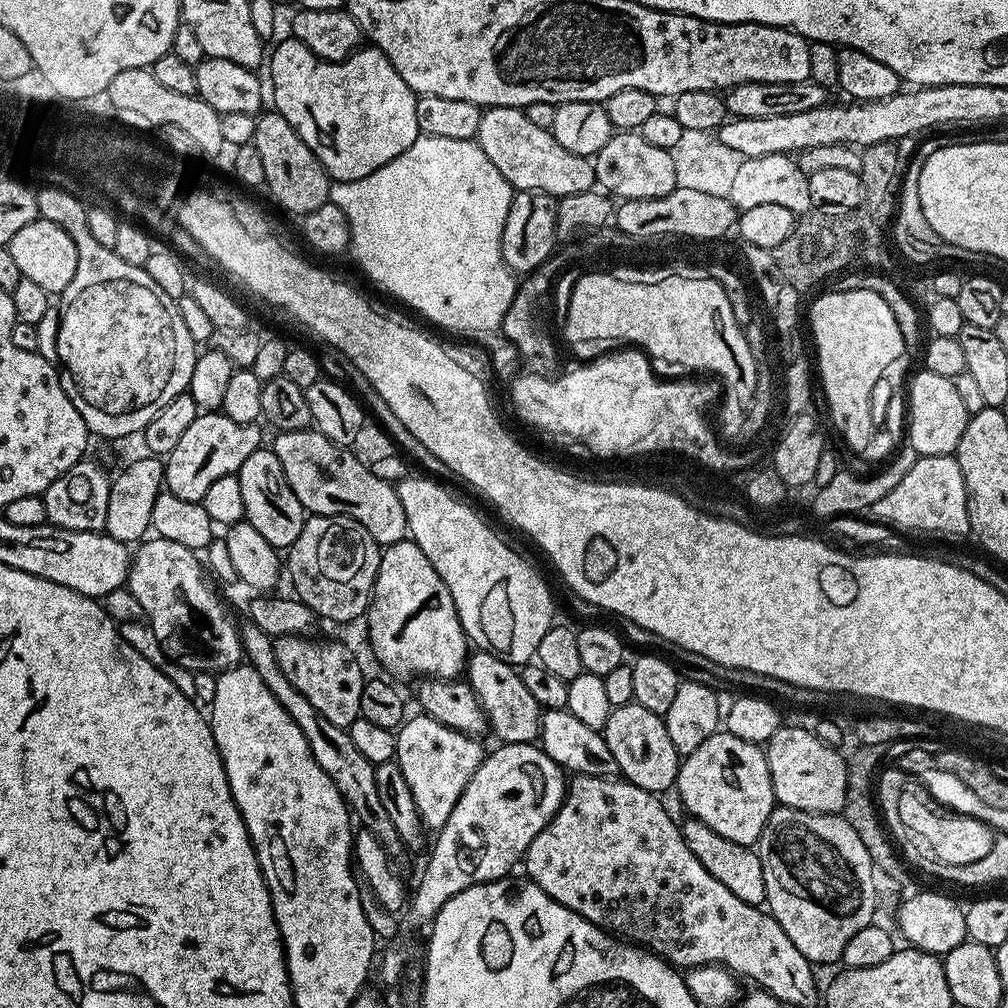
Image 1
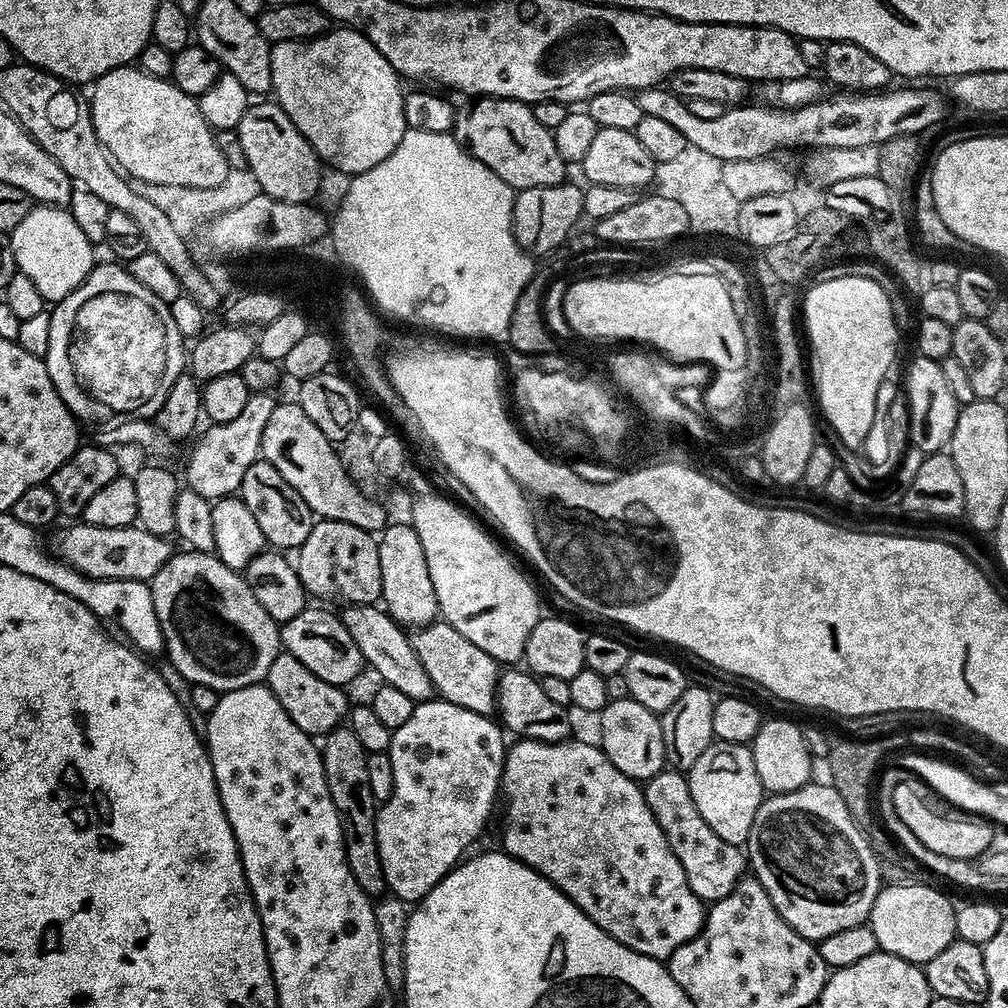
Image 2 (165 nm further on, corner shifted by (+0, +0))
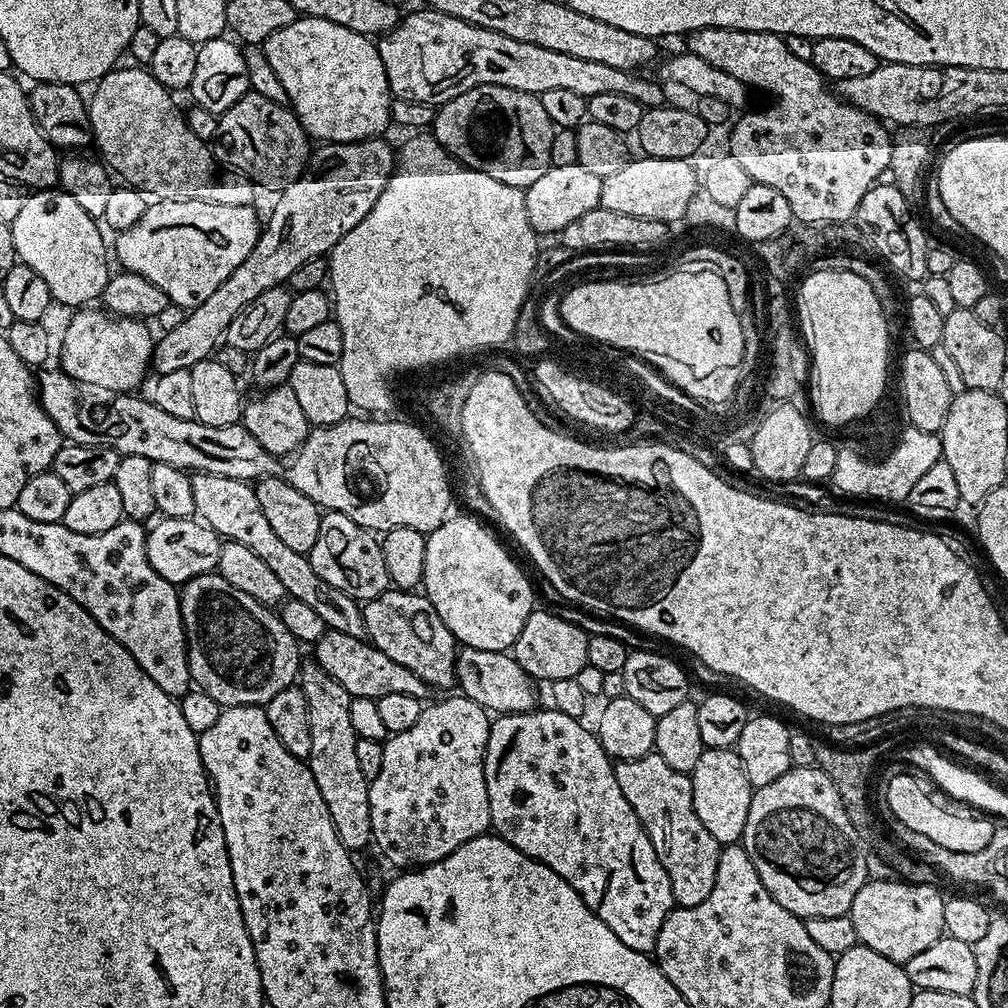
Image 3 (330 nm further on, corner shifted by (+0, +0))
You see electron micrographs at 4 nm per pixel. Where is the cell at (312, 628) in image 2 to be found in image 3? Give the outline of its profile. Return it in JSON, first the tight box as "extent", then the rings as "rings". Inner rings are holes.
{"extent":[314,629,430,702],"rings":[[[329,629],[323,637],[314,644],[314,659],[317,664],[332,678],[339,682],[352,697],[361,696],[376,700],[379,696],[386,694],[410,694],[421,702],[427,701],[430,689],[418,674],[407,670],[406,667],[394,662],[392,658],[383,654],[365,639],[354,638],[353,635],[344,634],[342,631]]]}

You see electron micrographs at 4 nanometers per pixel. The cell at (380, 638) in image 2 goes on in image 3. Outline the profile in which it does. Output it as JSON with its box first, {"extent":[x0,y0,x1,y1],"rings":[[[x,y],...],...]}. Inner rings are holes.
{"extent":[191,472,368,639],"rings":[[[198,472],[191,477],[194,492],[195,515],[203,523],[215,530],[216,535],[224,540],[242,542],[242,546],[250,546],[266,566],[282,582],[285,593],[291,598],[304,602],[322,618],[326,628],[342,631],[354,638],[365,639],[368,631],[364,621],[364,610],[361,601],[355,600],[350,594],[338,590],[338,586],[330,586],[326,578],[318,578],[314,574],[314,566],[310,566],[307,555],[293,550],[274,534],[266,514],[262,514],[262,506],[258,506],[255,487],[249,481],[226,478],[222,474]]]}

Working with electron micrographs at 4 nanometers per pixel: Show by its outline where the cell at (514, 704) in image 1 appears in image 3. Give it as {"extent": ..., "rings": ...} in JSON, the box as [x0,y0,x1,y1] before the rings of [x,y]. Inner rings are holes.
{"extent":[362,586,458,689],"rings":[[[390,586],[380,596],[363,601],[362,607],[367,639],[374,647],[397,664],[418,674],[429,689],[448,688],[456,684],[458,641],[442,618],[438,618],[427,596],[416,590]]]}

